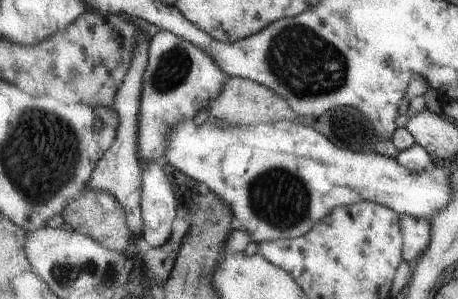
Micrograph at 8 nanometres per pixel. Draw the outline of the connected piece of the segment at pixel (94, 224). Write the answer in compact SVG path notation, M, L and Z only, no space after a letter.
M89 186L64 209L61 215L74 231L93 238L112 251L123 252L130 240L130 226L123 205L110 192L90 191L88 188Z

